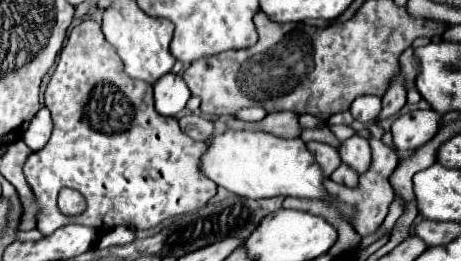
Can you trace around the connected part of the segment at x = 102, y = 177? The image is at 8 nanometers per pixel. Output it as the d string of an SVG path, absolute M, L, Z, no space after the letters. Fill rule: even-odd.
M84 20L72 28L44 92L44 102L52 112L54 132L48 144L42 150L32 152L24 164L26 182L30 184L38 206L38 230L44 236L66 224L90 226L98 236L116 226L150 230L170 216L202 208L216 194L216 182L200 174L200 158L208 144L192 140L180 130L176 118L162 116L154 110L152 86L146 82L140 86L140 82L124 74L122 60L104 40L98 22ZM64 186L74 188L84 196L86 210L80 216L66 216L58 210L56 196Z

